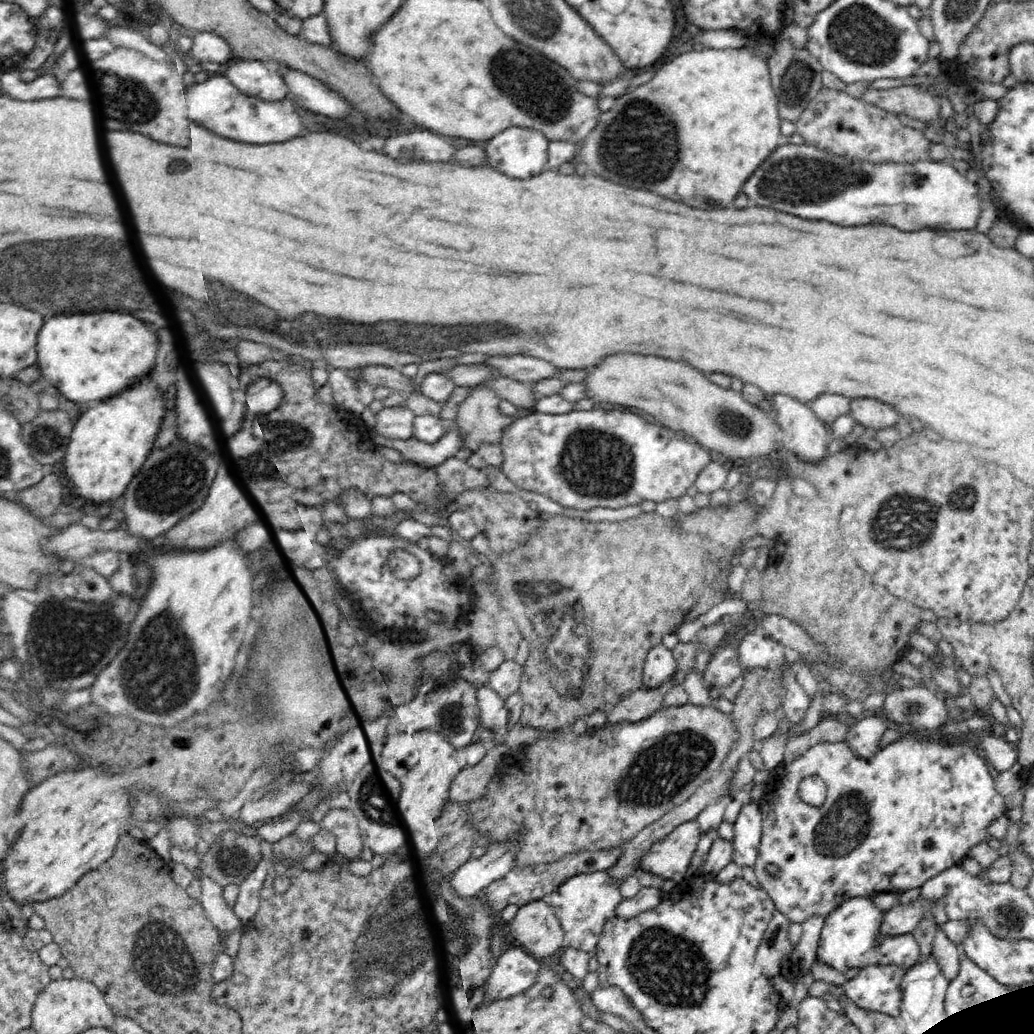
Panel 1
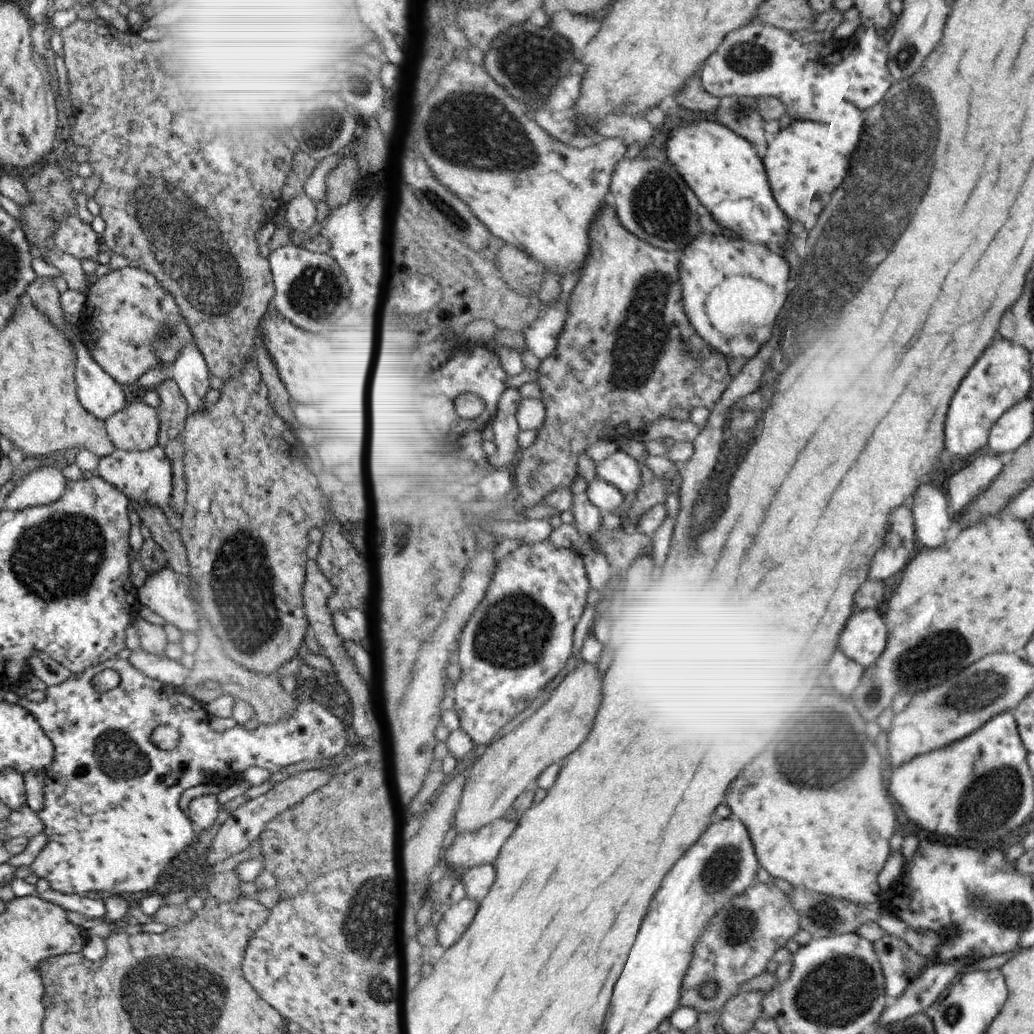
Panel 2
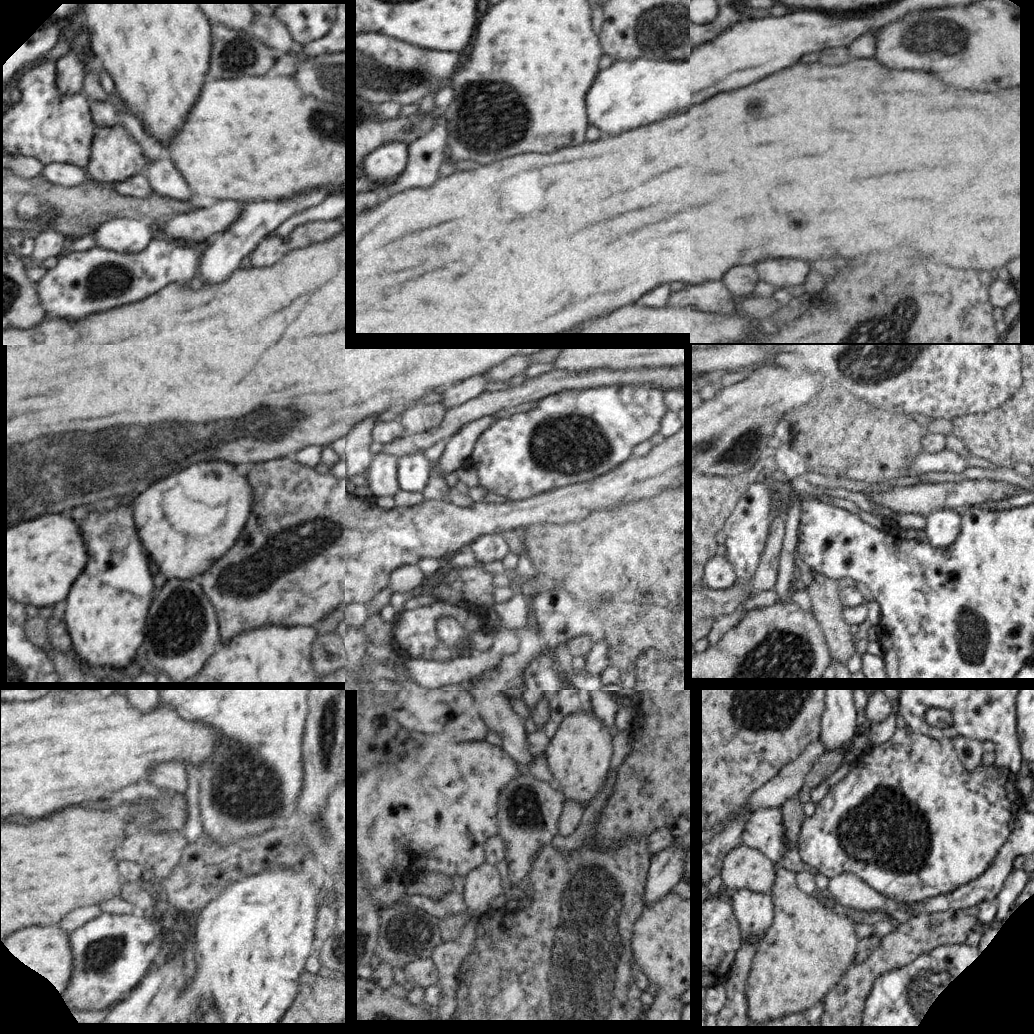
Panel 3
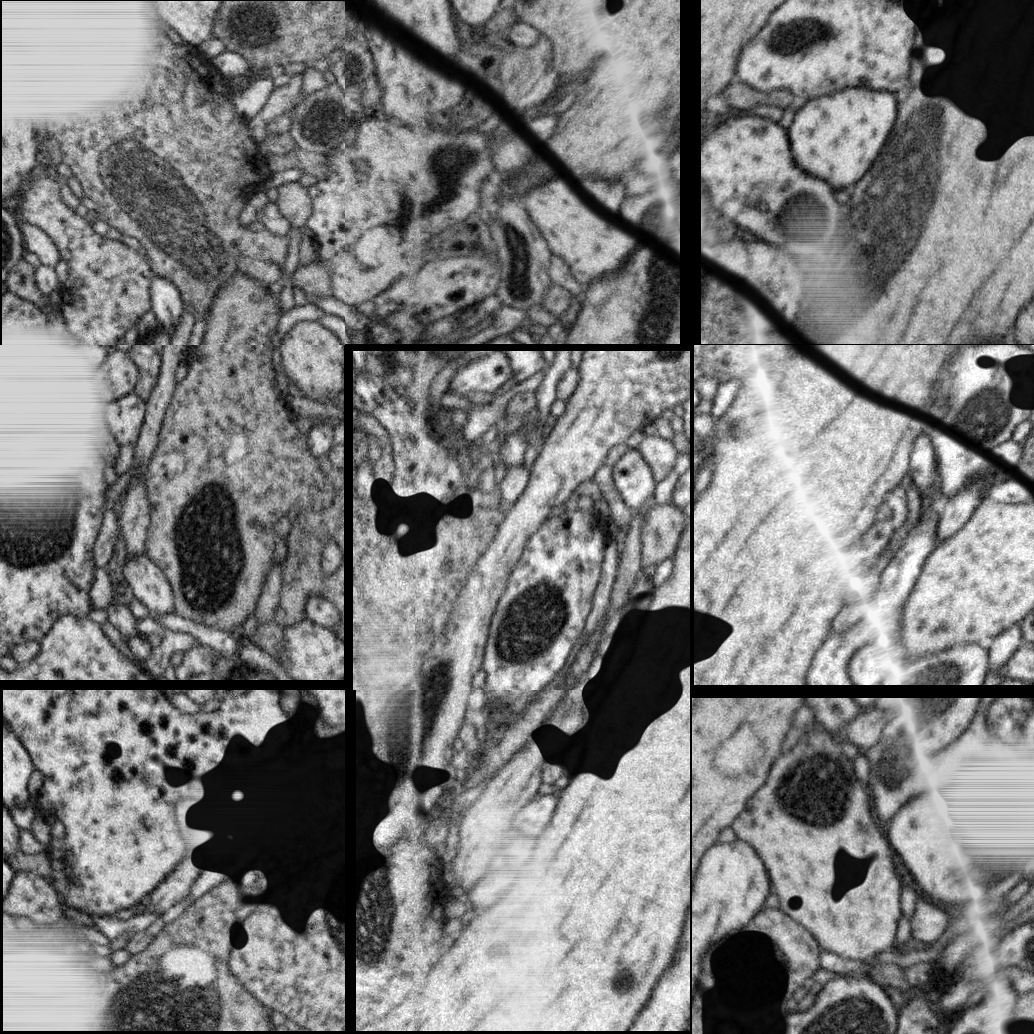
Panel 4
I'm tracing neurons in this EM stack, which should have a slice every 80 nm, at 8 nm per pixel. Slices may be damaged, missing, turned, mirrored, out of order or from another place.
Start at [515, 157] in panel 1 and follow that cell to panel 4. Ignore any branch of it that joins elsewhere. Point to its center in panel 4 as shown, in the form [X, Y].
[870, 665]

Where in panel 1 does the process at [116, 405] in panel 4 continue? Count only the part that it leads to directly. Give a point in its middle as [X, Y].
[585, 902]

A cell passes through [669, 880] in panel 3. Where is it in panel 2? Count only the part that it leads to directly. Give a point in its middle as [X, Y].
[189, 371]

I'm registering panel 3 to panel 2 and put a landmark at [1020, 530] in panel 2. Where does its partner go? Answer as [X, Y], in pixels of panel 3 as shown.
[189, 161]

